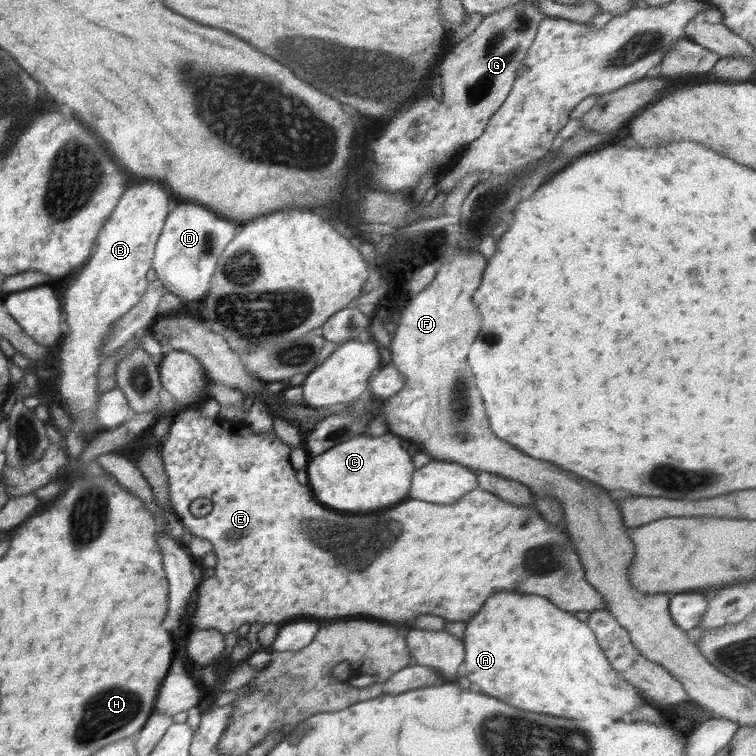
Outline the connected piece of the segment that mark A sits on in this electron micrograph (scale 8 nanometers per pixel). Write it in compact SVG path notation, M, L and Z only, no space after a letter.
M500 591L492 594L483 607L467 621L463 637L465 657L459 668L458 677L466 677L478 690L506 704L544 712L552 716L592 716L594 712L604 714L614 720L631 720L631 711L644 703L637 689L624 680L604 656L597 636L575 613L560 610L551 600L540 595Z

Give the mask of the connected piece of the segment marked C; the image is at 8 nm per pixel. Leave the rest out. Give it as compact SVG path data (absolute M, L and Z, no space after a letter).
M386 432L380 437L361 434L356 438L351 438L342 444L329 448L321 455L310 456L305 468L308 476L308 486L322 504L326 504L334 510L370 512L370 510L378 510L378 508L390 508L390 506L398 504L400 500L404 500L406 496L409 498L411 478L413 472L417 469L412 463L410 450L408 453L408 450L405 450L400 443L402 439L402 437L390 432Z

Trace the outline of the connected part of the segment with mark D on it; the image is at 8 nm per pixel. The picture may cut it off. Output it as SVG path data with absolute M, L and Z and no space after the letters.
M186 202L173 203L163 231L158 237L152 267L166 290L187 302L202 302L208 296L218 259L234 238L238 226L228 217L220 216L207 206Z

